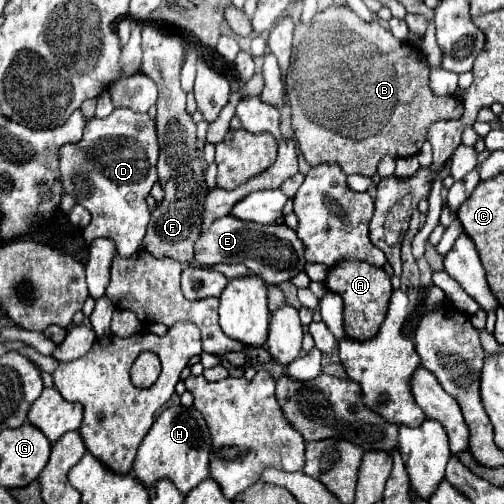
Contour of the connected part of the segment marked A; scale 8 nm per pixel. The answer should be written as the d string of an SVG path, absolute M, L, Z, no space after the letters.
M343 260L343 264L335 264L329 268L325 278L327 290L339 294L343 298L343 320L345 320L345 334L351 340L371 340L377 332L381 322L385 320L389 298L393 292L391 280L383 268L375 268L373 264L361 260Z

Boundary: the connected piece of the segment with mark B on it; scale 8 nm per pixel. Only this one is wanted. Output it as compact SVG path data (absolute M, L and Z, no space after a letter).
M333 6L325 12L319 12L313 18L313 24L297 24L295 26L295 36L293 36L293 62L289 66L289 76L287 76L287 94L289 94L289 106L293 110L293 128L295 128L295 140L307 158L311 166L323 164L337 164L345 174L363 174L363 176L373 176L377 172L377 164L383 156L411 156L421 150L421 146L427 140L427 130L433 122L437 120L459 120L463 116L463 102L457 96L435 96L429 90L429 66L419 52L403 40L397 40L391 30L385 30L379 22L365 22L359 18L351 8L347 6Z

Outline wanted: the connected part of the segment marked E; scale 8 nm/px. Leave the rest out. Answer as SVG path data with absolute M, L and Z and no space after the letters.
M233 216L215 220L209 230L201 232L195 242L195 266L215 266L215 264L245 264L253 274L257 274L265 284L281 284L303 270L303 242L297 232L285 224L255 224Z

